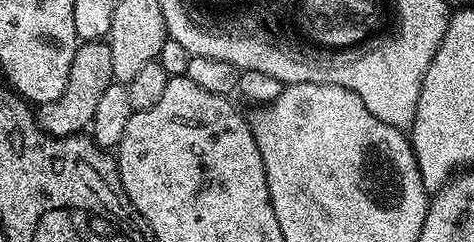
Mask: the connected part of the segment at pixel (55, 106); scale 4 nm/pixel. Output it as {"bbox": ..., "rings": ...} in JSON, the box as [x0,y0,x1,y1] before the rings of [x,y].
{"bbox":[36,39,115,135],"rings":[[[90,39],[82,42],[75,53],[75,61],[71,61],[71,73],[67,77],[67,89],[59,93],[59,97],[50,103],[42,103],[36,108],[37,124],[49,135],[80,135],[92,124],[95,109],[103,93],[115,82],[111,69],[111,49],[105,39]]]}

